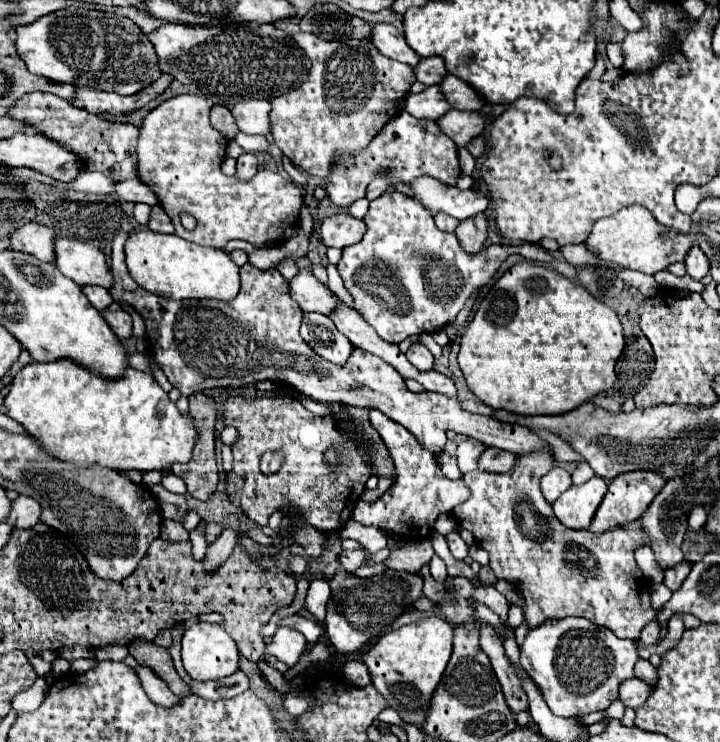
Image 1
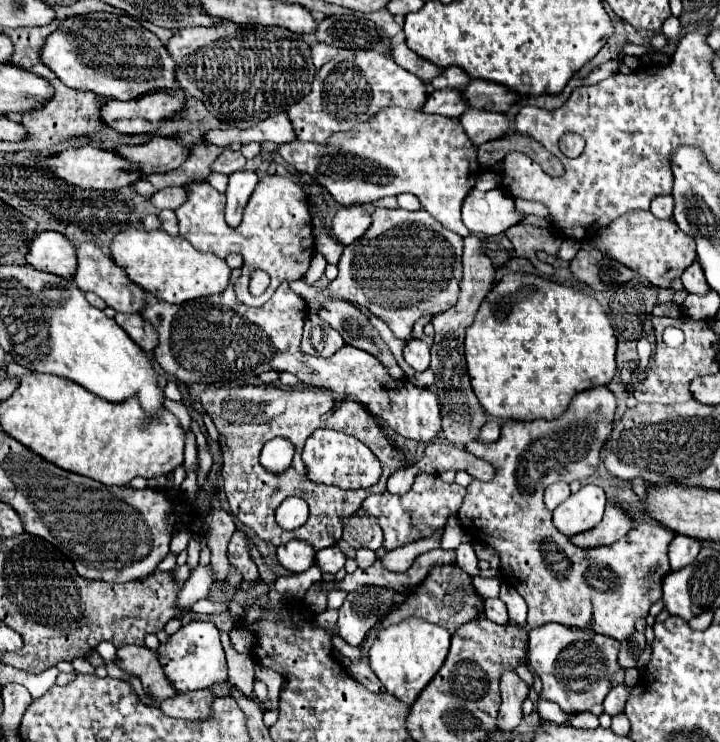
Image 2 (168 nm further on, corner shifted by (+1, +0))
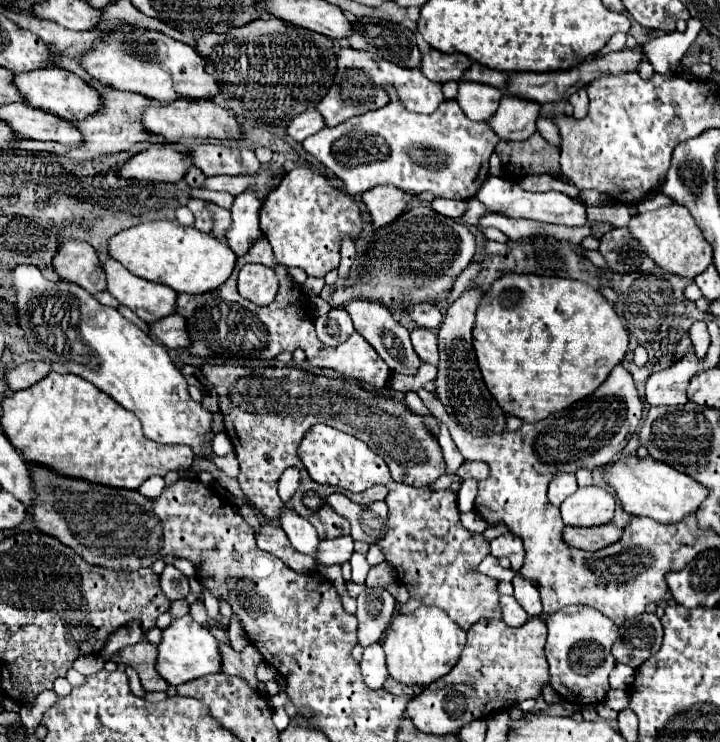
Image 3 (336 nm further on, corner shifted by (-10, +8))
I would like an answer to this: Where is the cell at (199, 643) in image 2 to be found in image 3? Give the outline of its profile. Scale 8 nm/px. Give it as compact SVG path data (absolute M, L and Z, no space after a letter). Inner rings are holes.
M190 614L184 618L176 618L164 632L162 632L162 642L158 644L158 672L160 676L172 684L184 684L208 674L216 674L222 670L222 654L220 654L220 644L214 638L214 634L198 624Z

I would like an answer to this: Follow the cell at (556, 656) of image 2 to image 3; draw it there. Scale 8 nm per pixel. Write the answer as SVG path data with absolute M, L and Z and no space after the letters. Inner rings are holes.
M566 606L556 614L546 616L548 642L546 658L550 664L550 686L572 704L598 704L606 698L610 684L608 674L616 666L612 654L614 642L620 640L620 630L598 610L586 606Z

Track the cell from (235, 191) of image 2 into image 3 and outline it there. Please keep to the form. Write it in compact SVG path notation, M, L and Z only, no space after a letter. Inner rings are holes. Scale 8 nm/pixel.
M252 188L244 190L234 198L234 204L230 210L232 228L228 230L228 246L234 250L236 256L246 254L262 234L258 228L260 206L262 206L262 200Z

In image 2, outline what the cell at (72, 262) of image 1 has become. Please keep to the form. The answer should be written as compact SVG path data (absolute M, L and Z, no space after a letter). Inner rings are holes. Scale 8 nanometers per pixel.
M83 242L81 246L77 246L77 274L73 278L73 284L81 290L81 292L93 292L99 298L103 298L107 302L109 308L113 308L115 312L121 314L139 314L145 308L145 290L141 290L137 284L133 284L125 272L109 258L103 254L101 248L97 248L95 244Z

